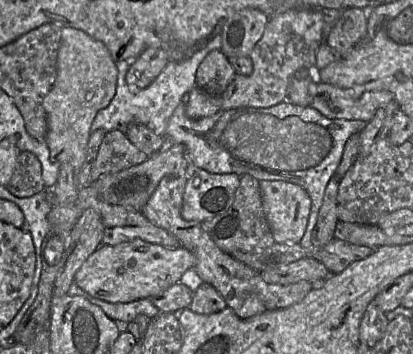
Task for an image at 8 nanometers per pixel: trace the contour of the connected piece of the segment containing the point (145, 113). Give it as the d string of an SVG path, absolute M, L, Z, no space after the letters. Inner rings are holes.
M222 34L216 35L201 50L194 53L189 59L184 61L168 61L165 68L146 88L131 86L126 81L126 74L131 64L136 59L115 61L117 67L116 92L109 105L99 110L92 122L91 133L101 129L105 132L120 130L126 133L130 124L138 123L145 125L157 135L164 136L170 117L175 109L182 102L182 98L197 86L196 71L200 63L212 50L221 50Z

